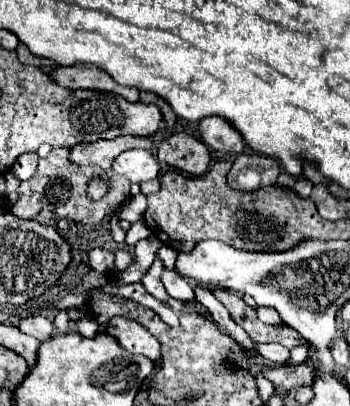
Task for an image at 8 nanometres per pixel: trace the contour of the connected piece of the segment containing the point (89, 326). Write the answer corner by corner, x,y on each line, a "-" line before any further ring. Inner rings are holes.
84,317
84,319
76,321
74,329
76,329
80,335
84,335
84,337
92,339
92,337
96,337
96,335
98,335
98,329
100,329
100,325
96,323
96,319
88,319
88,317

